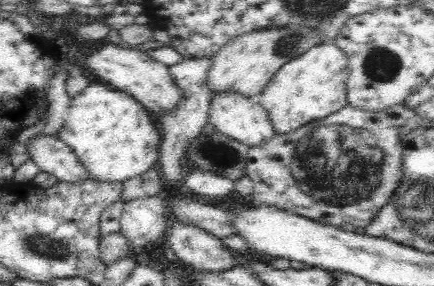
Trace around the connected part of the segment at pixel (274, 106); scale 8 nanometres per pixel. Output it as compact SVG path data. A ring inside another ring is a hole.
M322 42L312 45L300 56L294 57L278 69L278 72L271 78L270 82L257 97L259 103L268 111L268 118L273 125L276 134L288 134L302 126L306 126L312 120L324 118L338 112L347 105L347 78L348 78L348 57L340 50L334 42Z

